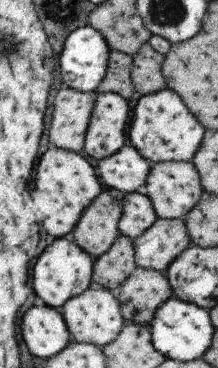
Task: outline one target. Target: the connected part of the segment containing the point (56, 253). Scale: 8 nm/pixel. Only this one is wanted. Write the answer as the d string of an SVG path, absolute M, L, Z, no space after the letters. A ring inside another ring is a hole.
M69 237L53 240L42 254L34 268L34 290L44 304L60 309L69 299L85 291L90 284L90 272L93 272L90 256Z

